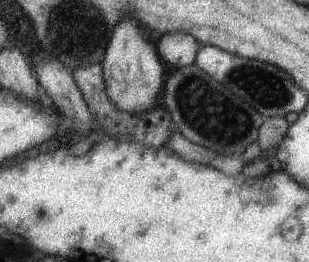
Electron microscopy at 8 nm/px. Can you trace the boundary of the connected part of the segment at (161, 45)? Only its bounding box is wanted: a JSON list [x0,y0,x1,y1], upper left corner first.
[155,32,200,68]

